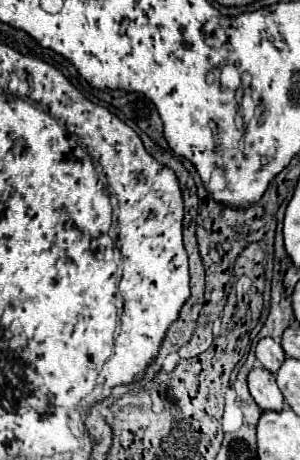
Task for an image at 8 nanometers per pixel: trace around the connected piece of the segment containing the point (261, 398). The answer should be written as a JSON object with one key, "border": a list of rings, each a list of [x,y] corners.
{"border":[[[254,367],[248,375],[248,389],[262,411],[280,411],[284,397],[276,385],[274,373],[264,367]]]}

